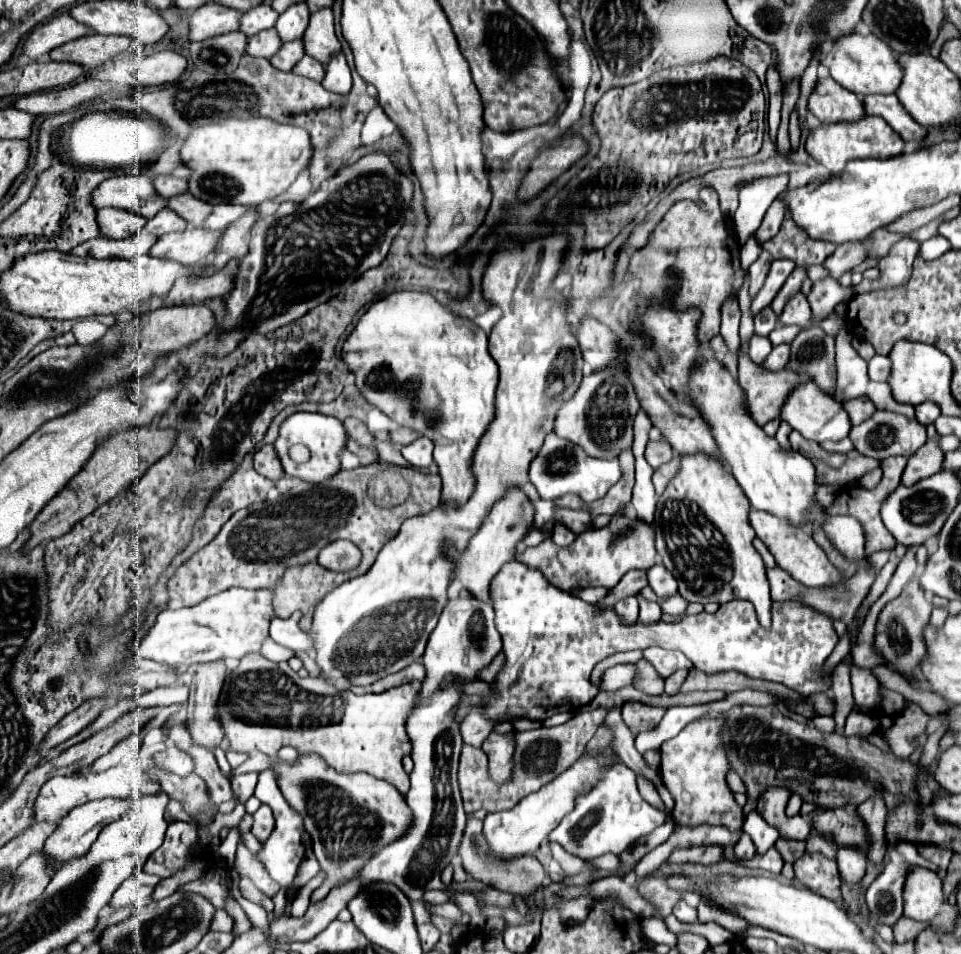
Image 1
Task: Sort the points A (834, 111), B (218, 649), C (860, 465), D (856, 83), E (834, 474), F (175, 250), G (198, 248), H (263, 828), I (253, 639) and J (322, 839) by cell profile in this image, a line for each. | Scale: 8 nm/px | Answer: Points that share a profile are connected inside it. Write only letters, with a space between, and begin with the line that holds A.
A
B I
C E
D
F G
H
J

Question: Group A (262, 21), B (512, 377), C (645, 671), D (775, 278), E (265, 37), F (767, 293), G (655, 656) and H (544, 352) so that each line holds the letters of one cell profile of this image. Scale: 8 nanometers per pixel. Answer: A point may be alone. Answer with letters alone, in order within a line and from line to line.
A
B H
C
D F
E
G

